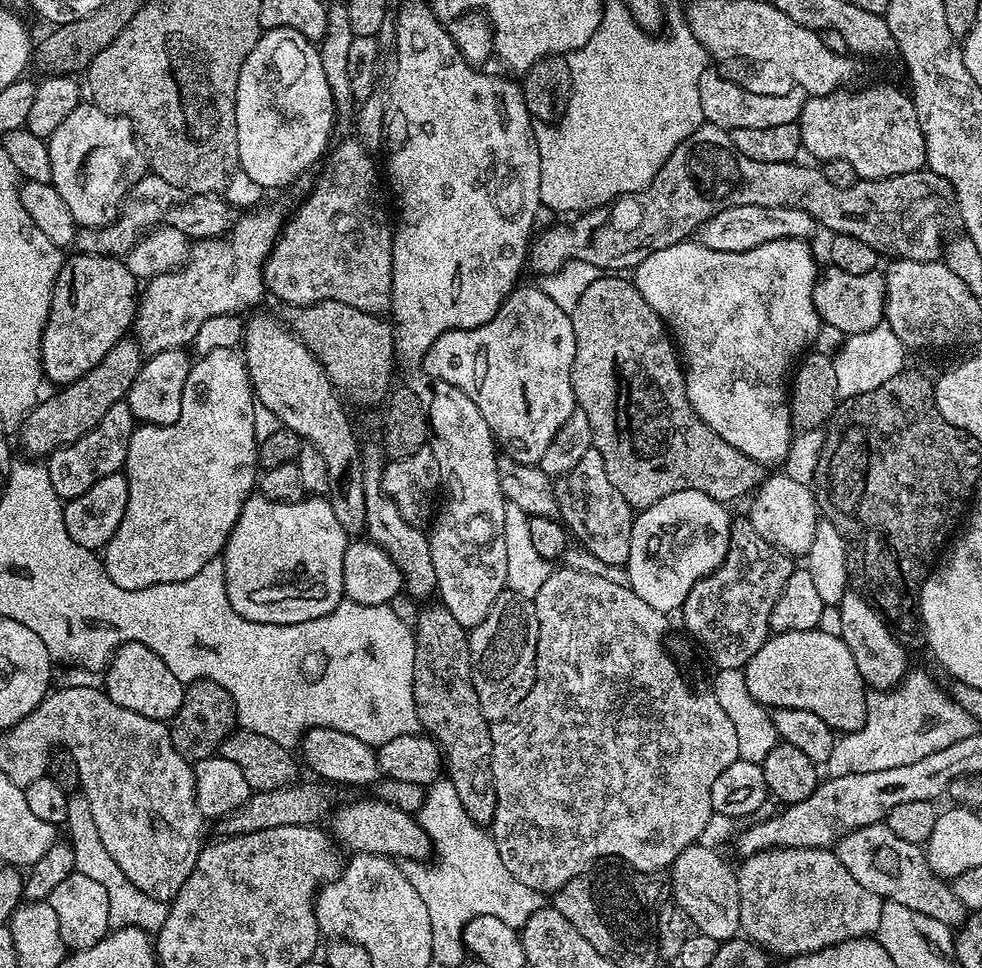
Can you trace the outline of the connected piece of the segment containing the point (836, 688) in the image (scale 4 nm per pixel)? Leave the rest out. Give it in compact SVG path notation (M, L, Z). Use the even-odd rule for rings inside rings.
M818 629L773 633L742 671L751 696L767 708L810 710L840 734L865 724L868 688L840 636Z

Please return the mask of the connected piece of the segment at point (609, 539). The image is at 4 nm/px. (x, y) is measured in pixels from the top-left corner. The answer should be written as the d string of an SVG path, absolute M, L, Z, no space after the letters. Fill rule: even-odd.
M596 448L588 450L572 471L555 481L555 486L557 513L567 531L590 552L591 559L607 565L627 565L634 510L610 482Z

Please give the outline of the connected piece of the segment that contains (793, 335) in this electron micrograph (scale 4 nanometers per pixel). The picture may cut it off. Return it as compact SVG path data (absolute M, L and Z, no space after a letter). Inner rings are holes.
M775 240L766 242L762 246L754 246L754 250L723 252L722 250L710 250L698 242L685 242L666 246L666 250L654 250L654 254L650 254L635 268L634 283L637 290L642 294L642 298L646 298L646 302L650 302L652 309L660 315L660 319L674 333L674 343L682 361L686 394L690 398L690 406L698 414L698 418L702 418L702 422L706 422L706 426L710 426L710 430L714 430L714 434L729 438L764 436L764 440L768 444L781 444L781 446L791 444L794 429L788 379L794 365L813 347L811 344L815 342L820 328L822 329L822 321L816 309L818 268L816 272L816 260L812 257L808 246L802 240Z

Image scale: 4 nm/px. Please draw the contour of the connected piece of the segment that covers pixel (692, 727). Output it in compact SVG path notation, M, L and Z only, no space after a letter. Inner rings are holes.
M560 568L556 572L555 569L549 571L546 582L542 582L542 590L538 590L534 603L540 627L536 647L536 681L516 711L505 720L492 724L496 809L490 831L498 846L498 858L502 858L506 870L510 870L510 874L514 874L522 886L530 886L541 894L555 894L559 888L566 886L566 882L570 882L570 878L603 861L600 860L603 856L612 856L608 858L615 858L637 872L663 873L672 867L672 863L687 847L701 839L700 835L707 830L708 823L714 820L710 790L714 790L718 774L740 759L738 730L734 730L734 722L730 722L726 710L718 706L715 692L695 692L688 685L687 678L680 673L679 666L672 661L664 645L669 617L654 610L654 606L646 606L646 602L642 602L642 598L638 598L638 594L634 594L627 584L610 582L592 570L583 572L580 568Z

